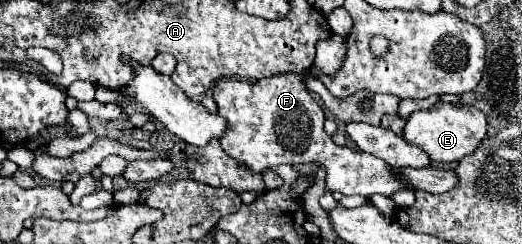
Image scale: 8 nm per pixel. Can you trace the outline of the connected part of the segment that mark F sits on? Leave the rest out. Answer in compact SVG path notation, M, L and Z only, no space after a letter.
M330 35L324 41L318 41L316 45L316 55L310 71L301 73L280 73L280 75L272 75L266 79L258 79L254 81L240 81L240 79L224 79L220 83L216 83L216 87L212 89L212 97L218 105L218 115L222 115L228 125L230 125L230 133L226 133L226 137L222 137L222 149L242 161L244 165L248 165L254 173L264 173L268 167L272 165L298 165L298 163L318 163L328 171L328 191L336 191L342 195L372 195L372 193L382 193L382 195L392 195L396 191L400 191L404 187L402 181L398 181L394 169L390 165L386 165L382 159L378 157L370 157L368 153L362 151L352 151L348 147L338 147L334 145L334 141L330 139L330 135L326 135L324 131L324 109L322 105L310 95L304 78L315 77L317 73L328 76L335 75L336 71L342 67L342 61L346 57L346 39L340 35Z

